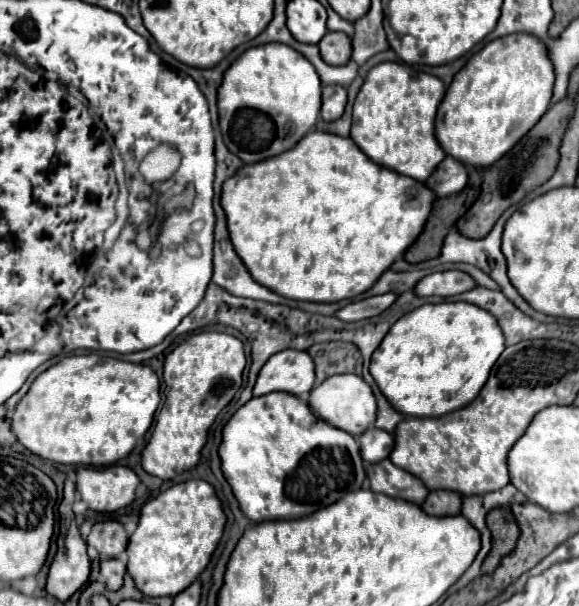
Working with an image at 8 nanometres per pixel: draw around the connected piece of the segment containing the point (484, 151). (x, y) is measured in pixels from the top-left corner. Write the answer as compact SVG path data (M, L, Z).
M514 33L490 41L454 75L436 115L438 143L450 157L466 165L492 165L546 113L554 81L548 47L538 37Z

